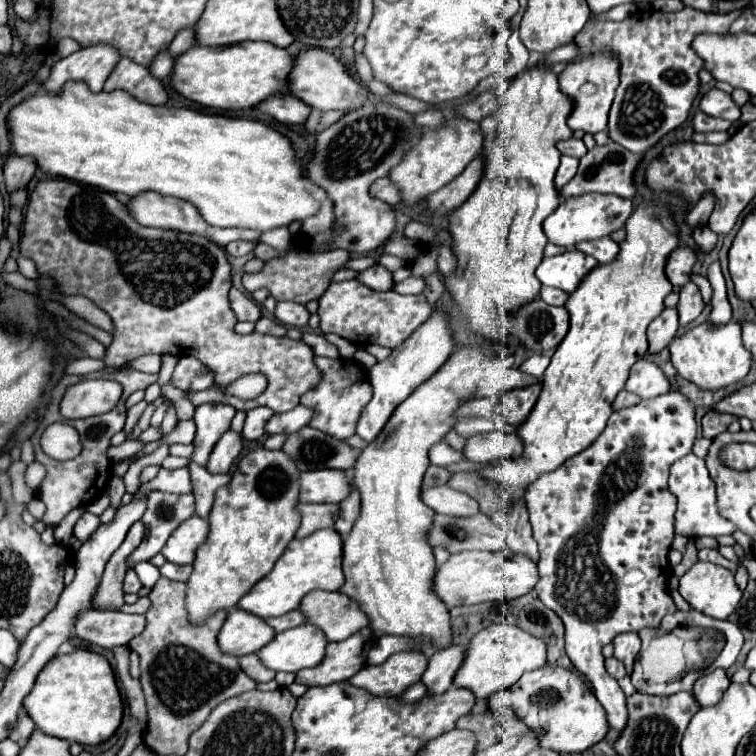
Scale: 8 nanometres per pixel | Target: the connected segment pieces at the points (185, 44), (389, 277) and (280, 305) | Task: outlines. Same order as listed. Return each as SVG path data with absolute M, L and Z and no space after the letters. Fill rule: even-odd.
M181 28L175 36L175 40L169 46L169 52L173 58L177 58L181 52L191 48L195 44L195 28Z
M375 264L375 266L367 268L367 270L363 270L363 272L357 276L357 280L363 282L365 286L369 286L371 290L377 290L377 292L389 292L389 290L393 290L393 286L395 286L393 274L391 274L387 268L379 266L379 264Z
M277 302L275 318L285 326L305 328L309 320L309 312L303 304L297 304L297 302Z

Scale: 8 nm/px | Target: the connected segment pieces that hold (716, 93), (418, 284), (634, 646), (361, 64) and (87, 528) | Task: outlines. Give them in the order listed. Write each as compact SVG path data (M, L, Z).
M711 88L699 102L699 108L708 116L725 118L729 122L737 122L741 118L741 106L731 98L731 94Z
M411 276L411 278L403 280L403 282L399 282L399 284L395 286L395 290L401 292L401 294L421 294L421 292L425 290L425 280Z
M625 632L613 640L613 648L615 648L615 658L621 660L625 664L625 670L631 674L633 662L639 654L639 648L641 648L639 636L635 632Z
M357 54L357 56L355 56L355 62L357 62L357 76L359 76L361 84L363 84L363 86L369 86L369 82L373 80L369 62L365 60L365 56L363 56L363 54Z
M85 512L85 514L77 520L77 524L75 524L75 538L79 538L79 540L83 542L85 538L89 538L89 536L95 532L97 526L99 526L99 516L95 516L95 514L91 514L91 512Z

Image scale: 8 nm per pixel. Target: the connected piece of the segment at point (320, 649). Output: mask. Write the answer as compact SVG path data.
M303 624L275 634L257 656L263 666L275 672L299 672L301 668L317 666L325 656L325 646L325 634L313 624Z

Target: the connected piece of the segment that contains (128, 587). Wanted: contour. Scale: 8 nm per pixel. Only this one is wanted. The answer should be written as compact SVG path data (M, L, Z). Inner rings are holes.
M127 570L127 576L125 576L125 582L123 582L123 590L129 594L129 592L137 592L141 588L141 582L139 582L139 578L137 578L137 574L135 574L135 570Z

